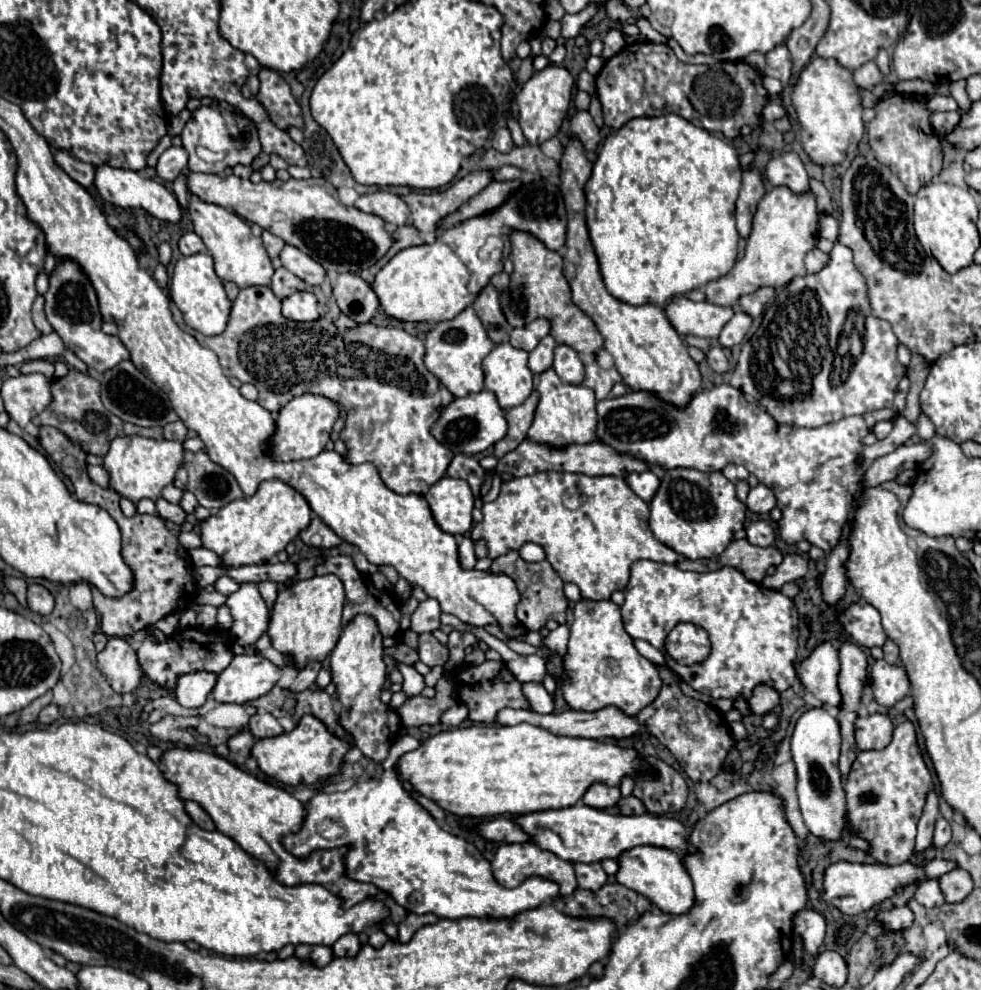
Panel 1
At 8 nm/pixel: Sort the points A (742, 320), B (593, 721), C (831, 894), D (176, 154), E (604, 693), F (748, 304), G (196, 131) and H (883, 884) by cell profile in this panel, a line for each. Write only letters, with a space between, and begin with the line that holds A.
A
B
C H
D
E
F
G

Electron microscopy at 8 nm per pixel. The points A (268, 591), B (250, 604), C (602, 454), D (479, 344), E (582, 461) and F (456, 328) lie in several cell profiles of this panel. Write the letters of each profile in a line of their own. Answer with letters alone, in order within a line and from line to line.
A
B
C E
D F

